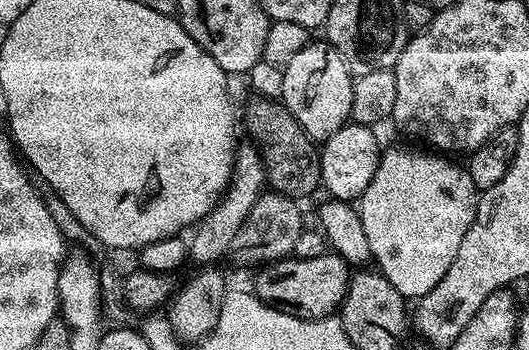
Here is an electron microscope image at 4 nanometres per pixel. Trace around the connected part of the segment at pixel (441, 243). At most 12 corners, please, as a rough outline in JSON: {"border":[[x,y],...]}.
{"border":[[381,151],[357,207],[407,300],[456,260],[480,192],[465,165]]}

